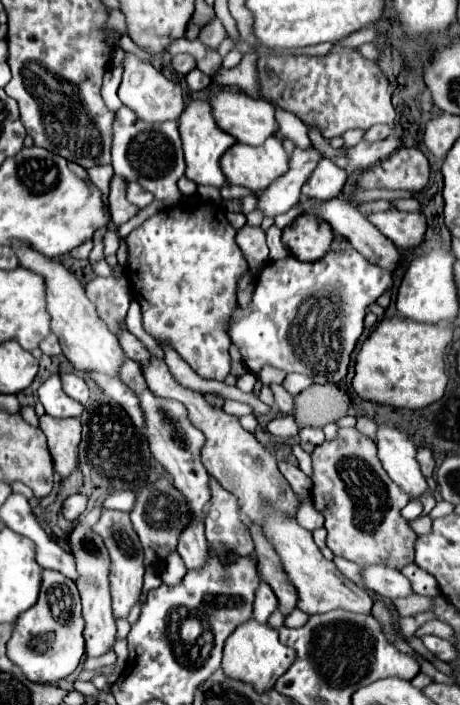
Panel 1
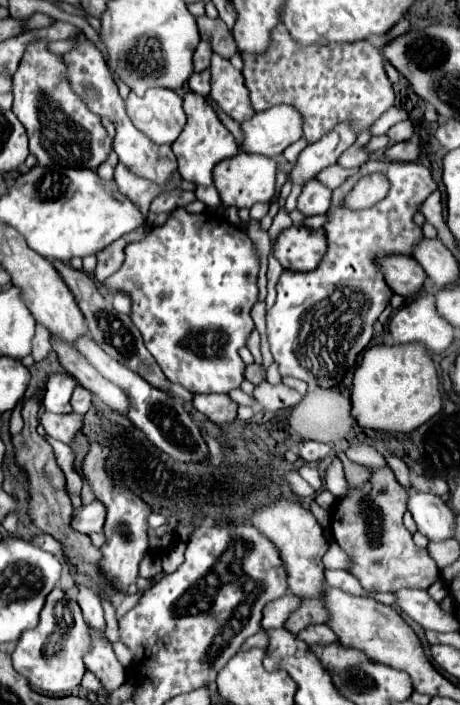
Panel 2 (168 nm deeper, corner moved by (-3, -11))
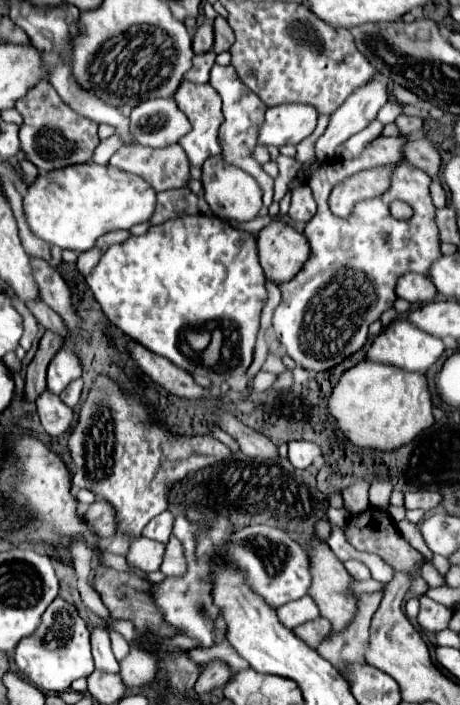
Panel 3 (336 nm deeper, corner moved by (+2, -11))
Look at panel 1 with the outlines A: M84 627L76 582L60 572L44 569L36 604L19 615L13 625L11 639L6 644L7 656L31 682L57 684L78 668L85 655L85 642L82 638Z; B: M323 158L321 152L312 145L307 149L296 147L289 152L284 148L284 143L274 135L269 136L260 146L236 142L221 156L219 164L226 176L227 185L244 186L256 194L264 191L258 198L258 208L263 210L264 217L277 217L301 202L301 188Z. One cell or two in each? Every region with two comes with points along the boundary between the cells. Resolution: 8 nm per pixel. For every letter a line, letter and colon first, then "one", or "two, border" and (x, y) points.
A: one
B: two, border (289, 152), (288, 168), (263, 190)

